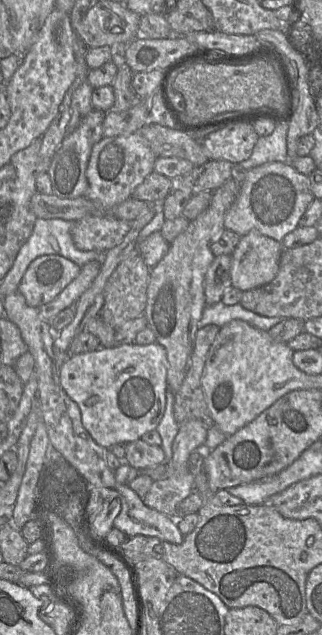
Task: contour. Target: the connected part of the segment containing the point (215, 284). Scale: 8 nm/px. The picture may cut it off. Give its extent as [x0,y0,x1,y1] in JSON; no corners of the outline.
[204,254,232,305]

